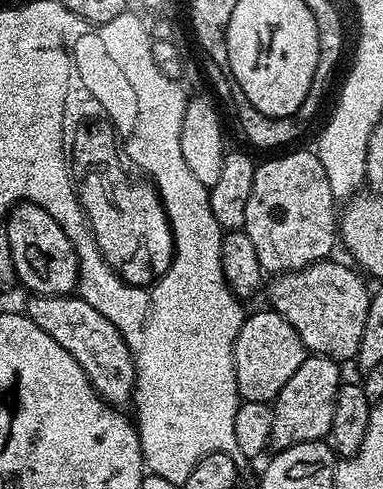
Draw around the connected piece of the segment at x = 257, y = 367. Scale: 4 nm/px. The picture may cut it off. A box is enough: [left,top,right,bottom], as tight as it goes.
[235,308,305,403]

